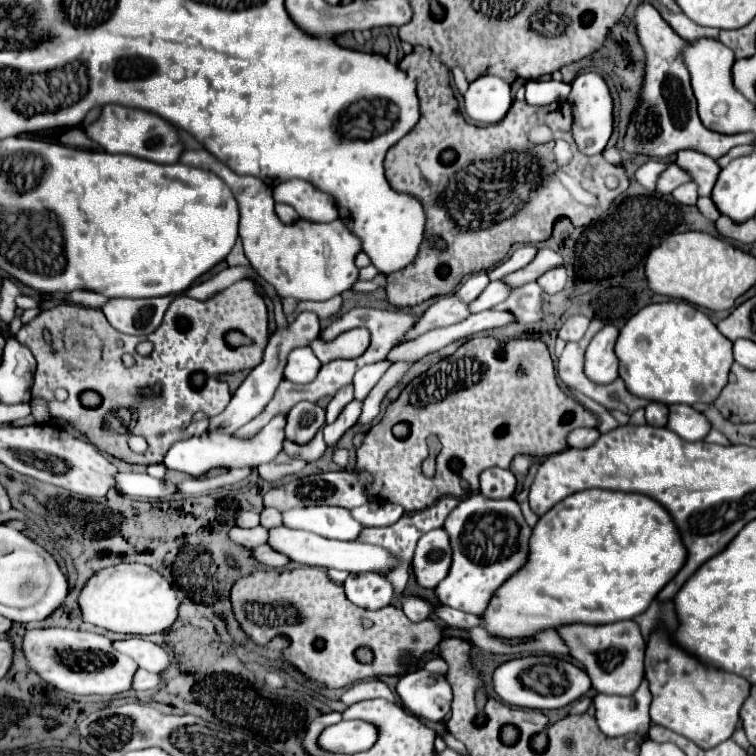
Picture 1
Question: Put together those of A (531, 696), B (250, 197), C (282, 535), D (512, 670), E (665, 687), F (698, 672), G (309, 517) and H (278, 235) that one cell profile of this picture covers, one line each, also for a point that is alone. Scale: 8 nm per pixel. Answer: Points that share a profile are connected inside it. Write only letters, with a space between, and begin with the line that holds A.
A D
B H
C
E F
G

